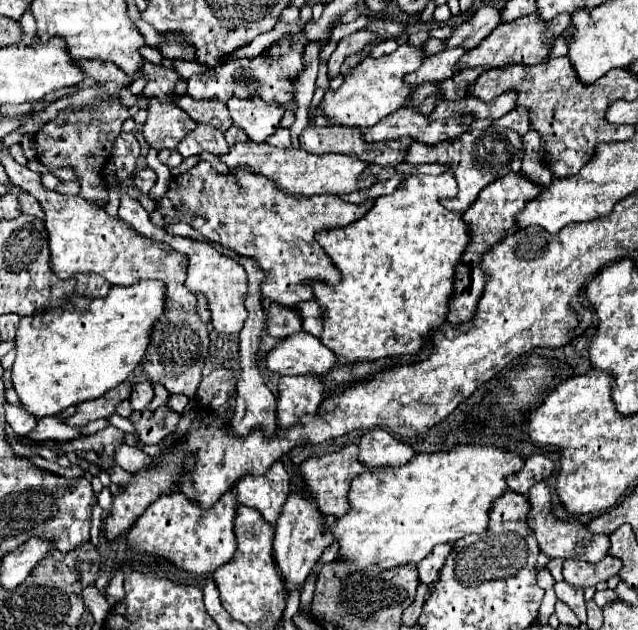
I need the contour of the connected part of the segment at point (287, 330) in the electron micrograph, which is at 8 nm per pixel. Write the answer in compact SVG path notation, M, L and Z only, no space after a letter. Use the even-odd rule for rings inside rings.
M267 299L263 301L263 307L269 317L269 327L267 327L269 335L285 339L303 329L303 319L299 319L299 311L295 307L285 307Z

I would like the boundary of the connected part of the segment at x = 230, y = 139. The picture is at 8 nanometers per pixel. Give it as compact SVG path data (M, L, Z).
M233 125L233 127L230 127L224 133L224 137L226 138L226 141L230 147L235 143L245 142L248 140L248 136L246 135L245 131L235 125Z

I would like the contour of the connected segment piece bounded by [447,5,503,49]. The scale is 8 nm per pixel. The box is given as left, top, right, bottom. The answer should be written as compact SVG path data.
M483 5L475 13L469 15L467 21L455 27L455 33L451 39L447 39L447 47L463 45L465 49L473 49L483 41L499 23L501 23L501 11L495 5Z

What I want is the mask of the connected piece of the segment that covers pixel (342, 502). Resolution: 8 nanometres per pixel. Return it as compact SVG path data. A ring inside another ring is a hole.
M351 443L351 445L343 447L341 451L327 453L321 457L311 457L301 463L299 473L301 473L303 481L307 481L305 487L311 489L311 495L315 497L321 513L337 515L337 517L343 517L343 513L347 513L349 485L351 485L353 477L357 477L361 471L365 471L365 465L357 459L357 455L359 455L359 447L355 443Z

